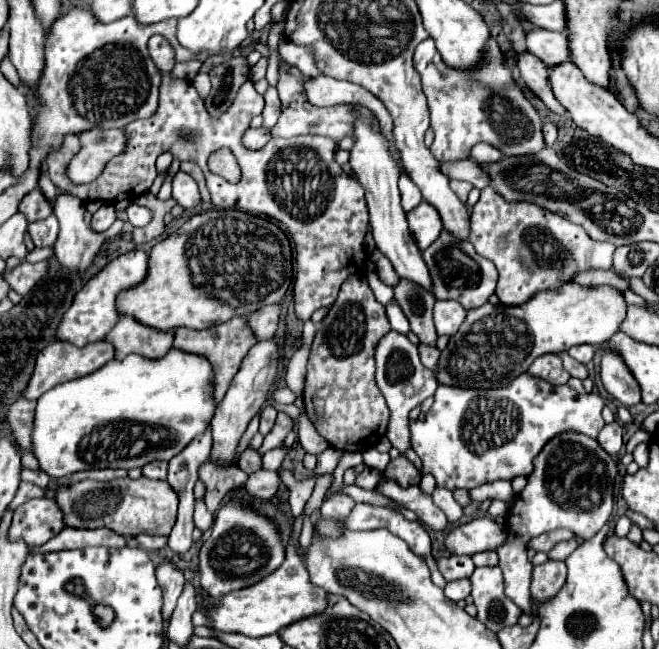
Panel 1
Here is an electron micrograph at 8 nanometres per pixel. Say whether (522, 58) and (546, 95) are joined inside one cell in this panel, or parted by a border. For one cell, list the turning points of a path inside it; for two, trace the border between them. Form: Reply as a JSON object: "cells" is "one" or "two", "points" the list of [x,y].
{"cells":"one","points":[[535,76]]}

